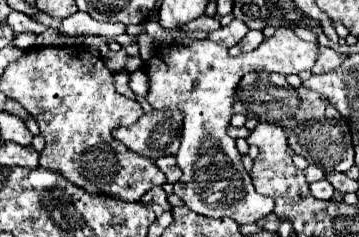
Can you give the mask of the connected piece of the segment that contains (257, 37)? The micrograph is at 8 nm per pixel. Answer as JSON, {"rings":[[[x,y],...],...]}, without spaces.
{"rings":[[[250,30],[250,32],[244,36],[244,40],[242,40],[240,44],[232,46],[228,52],[230,52],[232,56],[244,54],[244,52],[252,52],[256,46],[262,44],[262,40],[264,40],[264,34],[262,34],[262,32],[258,32],[258,30]]]}

